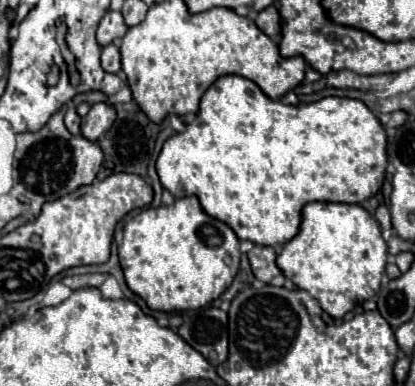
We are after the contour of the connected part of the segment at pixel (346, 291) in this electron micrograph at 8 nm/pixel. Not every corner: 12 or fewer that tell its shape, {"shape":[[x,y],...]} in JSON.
{"shape":[[309,202],[281,272],[343,318],[381,286],[387,244],[361,204]]}

